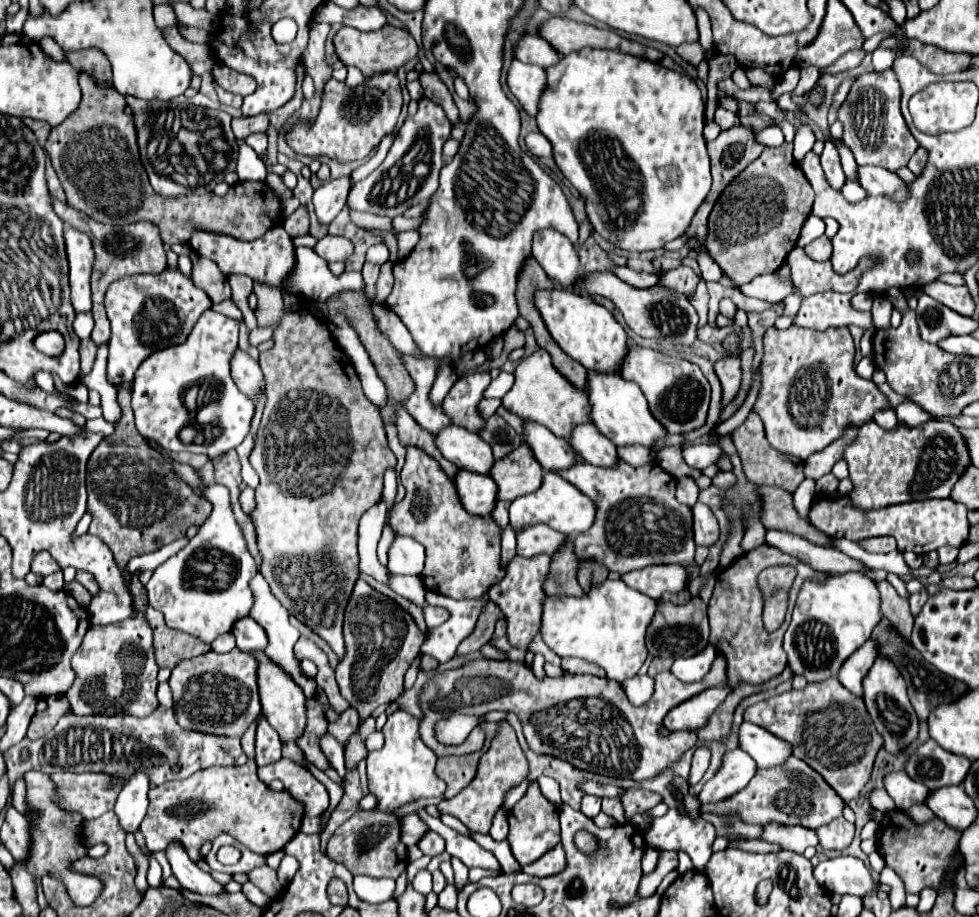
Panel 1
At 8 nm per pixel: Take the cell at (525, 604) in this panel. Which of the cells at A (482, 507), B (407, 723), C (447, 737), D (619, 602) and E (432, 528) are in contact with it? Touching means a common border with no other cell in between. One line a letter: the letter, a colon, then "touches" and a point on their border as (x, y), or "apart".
A: apart
B: apart
C: apart
D: touches (542, 613)
E: touches (496, 582)

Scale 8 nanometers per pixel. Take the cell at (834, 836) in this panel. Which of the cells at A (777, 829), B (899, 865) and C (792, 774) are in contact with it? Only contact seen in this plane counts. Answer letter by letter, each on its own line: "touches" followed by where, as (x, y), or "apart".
A: touches (817, 839)
B: apart
C: touches (829, 822)

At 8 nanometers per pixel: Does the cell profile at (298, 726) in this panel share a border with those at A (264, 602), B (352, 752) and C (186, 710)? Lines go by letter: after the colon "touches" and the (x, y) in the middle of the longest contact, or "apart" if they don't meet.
A: touches (286, 674)
B: apart
C: touches (257, 682)

